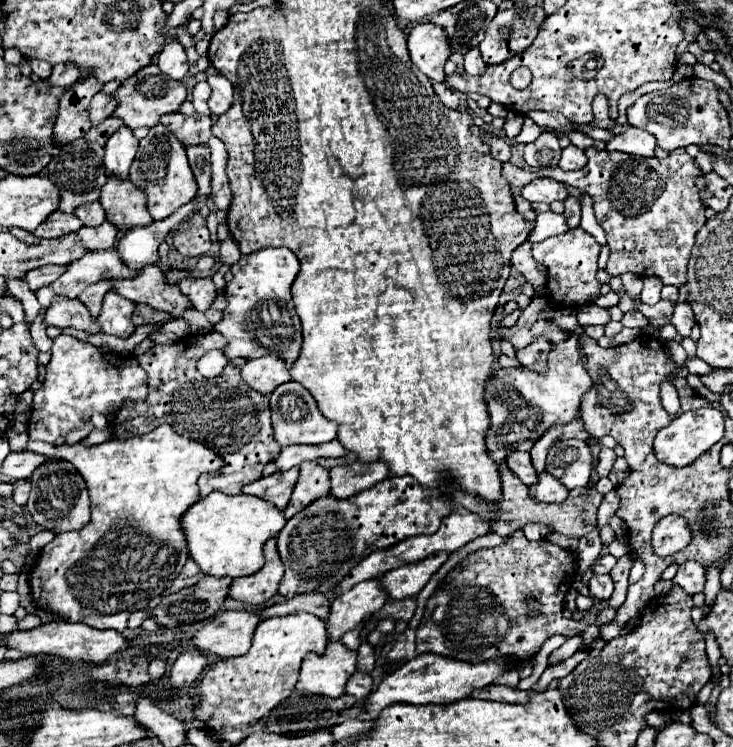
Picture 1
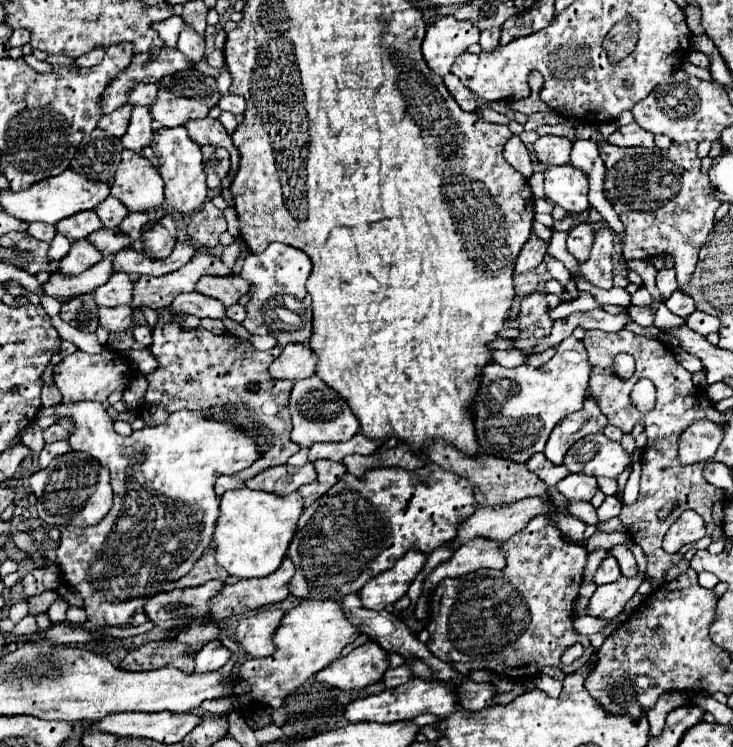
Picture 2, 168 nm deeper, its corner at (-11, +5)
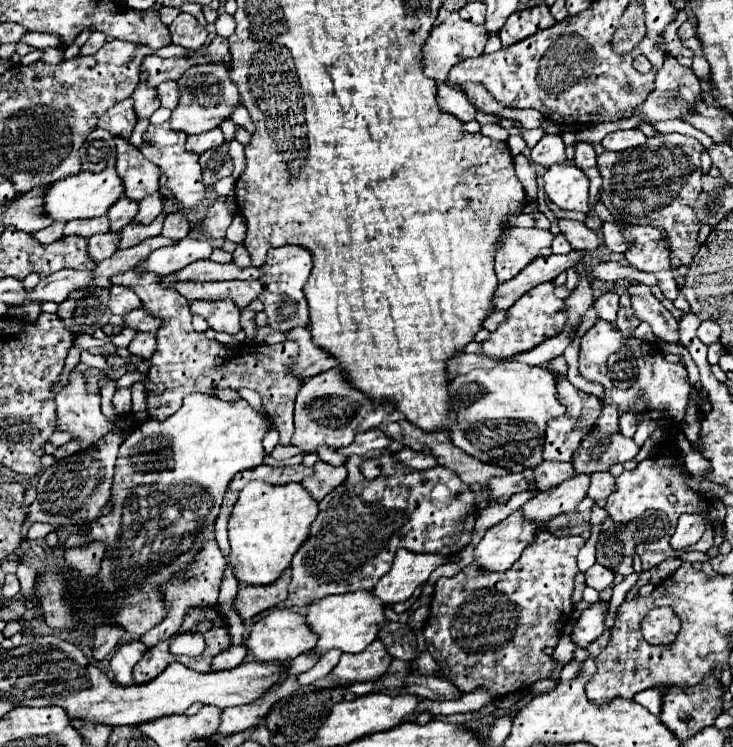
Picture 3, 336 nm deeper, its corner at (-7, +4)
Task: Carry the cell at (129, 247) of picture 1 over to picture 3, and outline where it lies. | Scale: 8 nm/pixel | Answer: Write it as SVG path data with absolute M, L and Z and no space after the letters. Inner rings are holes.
M173 212L173 214L167 214L165 218L165 228L163 228L163 236L169 236L173 240L181 240L189 234L191 230L191 222L185 214L181 212Z

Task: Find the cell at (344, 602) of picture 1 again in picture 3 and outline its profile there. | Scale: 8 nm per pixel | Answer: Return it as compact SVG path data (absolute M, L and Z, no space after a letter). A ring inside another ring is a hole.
M399 550L395 554L391 570L379 580L373 592L385 604L405 602L411 598L417 586L427 582L427 578L437 566L447 562L449 558L441 554L415 554L415 552L411 554L409 550Z

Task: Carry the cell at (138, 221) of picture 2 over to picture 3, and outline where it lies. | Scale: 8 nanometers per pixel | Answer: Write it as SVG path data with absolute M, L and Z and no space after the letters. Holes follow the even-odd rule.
M155 192L155 194L147 196L145 200L141 200L139 202L139 214L135 216L135 222L151 224L163 212L163 202L165 202L163 192Z

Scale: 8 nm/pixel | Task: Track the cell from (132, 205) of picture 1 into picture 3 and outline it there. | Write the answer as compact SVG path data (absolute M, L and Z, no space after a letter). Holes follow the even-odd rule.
M115 138L117 144L117 174L125 184L125 196L131 200L143 200L145 196L159 190L161 168L149 162L139 148L129 140Z

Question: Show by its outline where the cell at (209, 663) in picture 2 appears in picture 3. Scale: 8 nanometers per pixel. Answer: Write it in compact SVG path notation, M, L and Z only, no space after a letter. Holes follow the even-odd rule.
M231 646L225 652L221 652L219 656L215 656L213 670L231 670L231 668L237 668L239 664L243 664L245 656L247 656L247 648L245 646Z

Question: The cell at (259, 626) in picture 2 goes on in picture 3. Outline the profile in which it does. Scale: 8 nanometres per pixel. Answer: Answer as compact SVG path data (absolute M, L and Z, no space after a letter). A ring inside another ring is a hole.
M275 608L269 612L269 616L265 616L263 620L259 620L253 626L253 632L247 640L247 648L253 652L253 656L261 662L271 662L271 660L291 660L297 658L299 654L305 654L309 650L315 648L319 636L309 628L309 624L305 622L305 616L299 612L293 612L289 608Z

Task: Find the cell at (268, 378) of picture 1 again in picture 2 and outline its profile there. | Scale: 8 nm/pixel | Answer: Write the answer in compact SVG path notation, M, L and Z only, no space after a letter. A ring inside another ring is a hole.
M287 345L281 355L269 365L269 375L273 379L287 379L287 381L301 381L313 375L317 359L307 345Z

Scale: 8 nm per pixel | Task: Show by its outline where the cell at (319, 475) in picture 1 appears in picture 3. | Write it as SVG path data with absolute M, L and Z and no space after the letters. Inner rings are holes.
M321 460L313 466L313 470L315 470L315 474L303 478L301 484L303 484L303 488L307 488L311 492L311 496L315 500L323 500L329 492L333 492L347 478L345 466L331 466Z

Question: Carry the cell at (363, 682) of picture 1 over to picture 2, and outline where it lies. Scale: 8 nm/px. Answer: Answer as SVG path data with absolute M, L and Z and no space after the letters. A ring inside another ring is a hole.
M401 665L397 669L387 669L381 683L385 687L395 687L395 685L403 685L407 681L407 677L413 677L413 673L405 665Z

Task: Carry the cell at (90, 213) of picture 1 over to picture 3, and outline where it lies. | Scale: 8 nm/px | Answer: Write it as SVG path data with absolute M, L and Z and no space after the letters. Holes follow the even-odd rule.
M121 198L119 202L115 202L109 212L107 212L107 218L111 220L111 230L113 232L119 232L123 230L127 224L133 222L135 214L139 212L139 204L135 200L127 200L127 198Z

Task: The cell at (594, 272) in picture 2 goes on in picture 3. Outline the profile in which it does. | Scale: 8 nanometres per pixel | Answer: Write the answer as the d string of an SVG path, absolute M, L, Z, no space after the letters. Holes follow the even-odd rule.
M605 222L603 224L603 242L611 252L619 252L619 254L627 252L625 236L623 236L619 224L615 224L615 222Z

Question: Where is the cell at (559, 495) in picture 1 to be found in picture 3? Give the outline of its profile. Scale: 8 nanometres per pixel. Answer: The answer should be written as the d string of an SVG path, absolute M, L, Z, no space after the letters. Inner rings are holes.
M595 472L591 476L591 486L589 486L587 496L591 500L609 498L615 492L615 486L617 486L617 478L615 476L611 476L609 472Z

